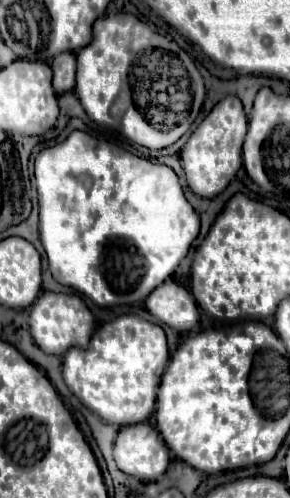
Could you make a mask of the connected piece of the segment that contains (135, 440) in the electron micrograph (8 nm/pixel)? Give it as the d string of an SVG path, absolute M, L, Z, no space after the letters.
M147 422L123 426L115 440L113 456L121 472L143 482L157 480L169 466L169 448Z

